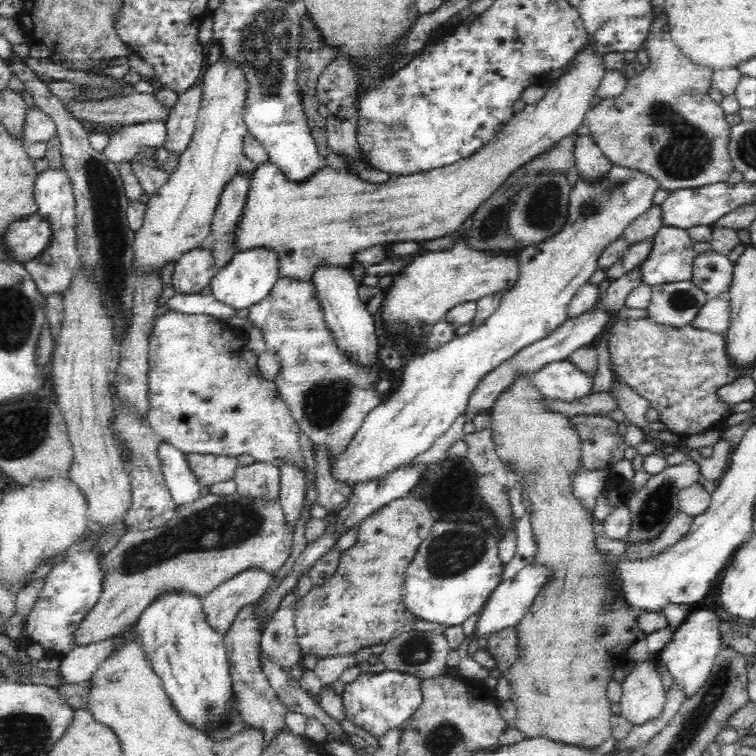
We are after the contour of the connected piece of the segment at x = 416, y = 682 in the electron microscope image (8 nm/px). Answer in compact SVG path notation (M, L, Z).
M390 669L378 673L367 671L361 672L353 682L346 683L339 697L345 719L379 741L382 735L401 726L417 711L422 702L420 687L420 679L410 674Z

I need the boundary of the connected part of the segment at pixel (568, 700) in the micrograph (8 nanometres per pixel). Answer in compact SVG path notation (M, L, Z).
M524 371L518 373L488 410L488 427L498 458L504 468L511 468L516 476L523 477L521 496L529 504L530 529L536 541L532 565L545 566L552 575L515 626L519 658L507 675L511 686L509 700L516 710L514 726L522 731L524 738L543 736L559 743L594 749L611 737L612 703L607 695L607 685L613 680L616 665L624 664L626 650L638 641L641 630L631 605L619 593L618 579L610 579L617 559L611 560L609 554L598 548L593 511L574 497L572 480L584 469L582 439L570 423L570 417L548 411L548 405L544 403L547 398L531 382L532 375Z

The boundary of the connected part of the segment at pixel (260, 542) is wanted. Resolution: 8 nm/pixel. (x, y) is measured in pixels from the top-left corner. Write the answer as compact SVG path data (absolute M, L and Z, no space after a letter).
M238 492L227 496L210 493L186 503L178 507L172 520L161 528L145 532L128 529L116 546L101 558L101 570L105 578L102 581L102 592L97 604L78 623L77 630L73 632L73 644L84 647L126 632L162 592L190 592L202 599L220 584L248 568L266 570L272 575L288 558L293 533L294 530L285 523L285 513L282 512L279 500L252 500Z

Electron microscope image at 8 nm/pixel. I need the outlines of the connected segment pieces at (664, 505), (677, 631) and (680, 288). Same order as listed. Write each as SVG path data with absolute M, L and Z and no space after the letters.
M688 457L684 462L664 468L660 474L650 476L645 484L637 490L627 505L630 507L630 515L632 515L632 529L629 536L624 540L628 544L636 544L636 542L646 542L656 538L662 530L665 530L668 521L680 511L678 502L678 493L692 484L696 484L700 480L700 463L694 461L692 457Z
M702 608L687 614L682 623L672 630L672 636L666 646L656 655L657 660L662 660L668 667L668 671L674 678L673 682L678 684L678 688L686 691L686 698L691 697L706 680L709 680L716 655L722 648L720 624L724 619L718 608L714 610Z
M678 281L651 286L651 302L646 308L650 319L663 326L682 328L697 315L708 300L692 281Z

